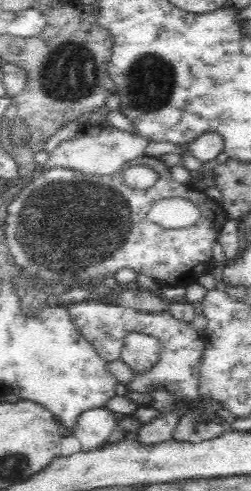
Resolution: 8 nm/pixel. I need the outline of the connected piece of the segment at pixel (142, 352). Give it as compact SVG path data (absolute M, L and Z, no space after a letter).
M138 329L126 334L121 349L121 360L134 372L146 372L158 362L160 347L161 344L156 339Z

